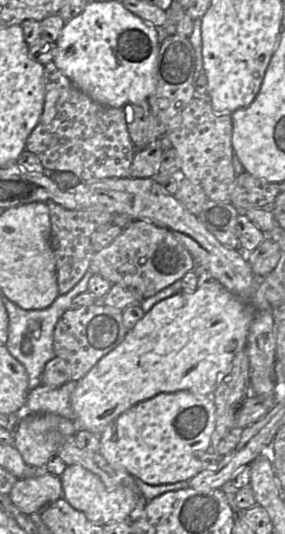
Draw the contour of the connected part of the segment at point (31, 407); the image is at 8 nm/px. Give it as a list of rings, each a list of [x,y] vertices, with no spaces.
[[[68,381],[63,385],[49,389],[40,384],[29,391],[26,406],[30,413],[52,413],[75,420],[70,397],[77,381]]]

